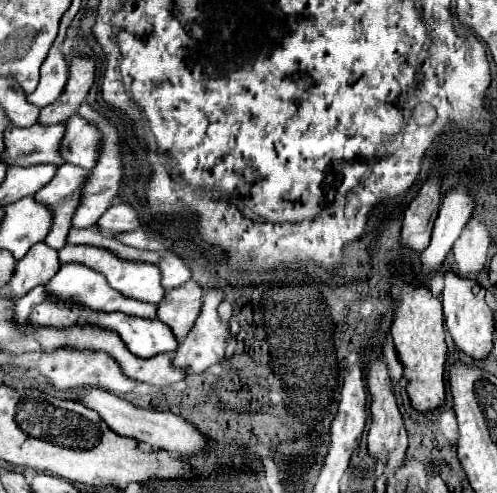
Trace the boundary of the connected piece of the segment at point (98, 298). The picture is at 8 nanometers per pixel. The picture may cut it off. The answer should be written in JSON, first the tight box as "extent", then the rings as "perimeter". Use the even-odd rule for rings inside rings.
{"extent":[48,263,158,319],"perimeter":[[[64,263],[60,267],[60,271],[48,281],[48,291],[60,299],[74,299],[78,303],[82,303],[84,307],[90,309],[100,309],[100,311],[122,311],[126,315],[136,315],[136,317],[144,317],[144,319],[156,319],[156,311],[158,307],[152,303],[140,303],[136,299],[128,299],[126,295],[120,295],[116,291],[112,291],[112,287],[108,287],[108,281],[104,279],[104,275],[100,275],[98,271],[92,271],[90,267],[84,267],[82,263]]]}

